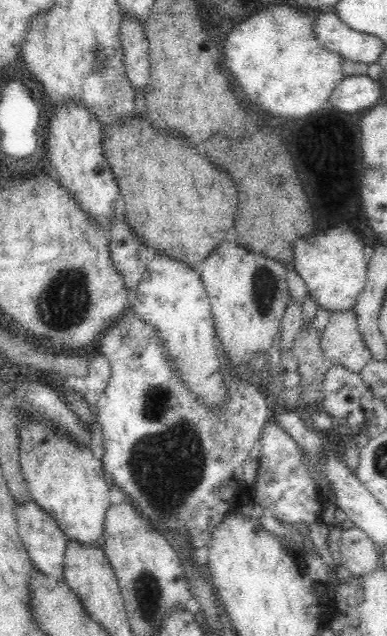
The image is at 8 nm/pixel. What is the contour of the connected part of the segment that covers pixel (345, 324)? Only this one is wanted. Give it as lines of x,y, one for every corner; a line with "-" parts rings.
354,309
333,313
322,335
321,348
330,366
341,365
355,374
371,360
361,341

